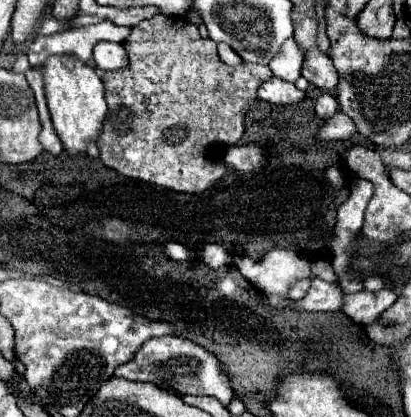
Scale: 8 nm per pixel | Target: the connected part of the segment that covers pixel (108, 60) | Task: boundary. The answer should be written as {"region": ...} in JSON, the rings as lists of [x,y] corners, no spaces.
{"region":[[[98,41],[94,45],[94,61],[100,71],[114,71],[128,65],[128,55],[122,43],[112,41]]]}

